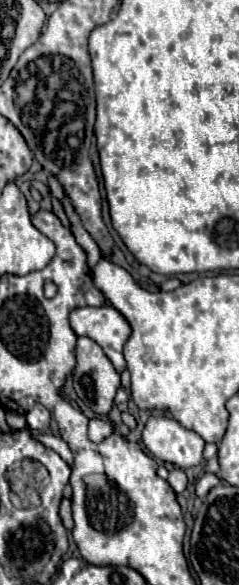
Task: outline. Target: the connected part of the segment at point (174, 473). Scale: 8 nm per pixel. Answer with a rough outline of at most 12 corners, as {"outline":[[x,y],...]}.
{"outline":[[174,467],[168,483],[176,493],[186,489],[188,477],[182,469]]}

